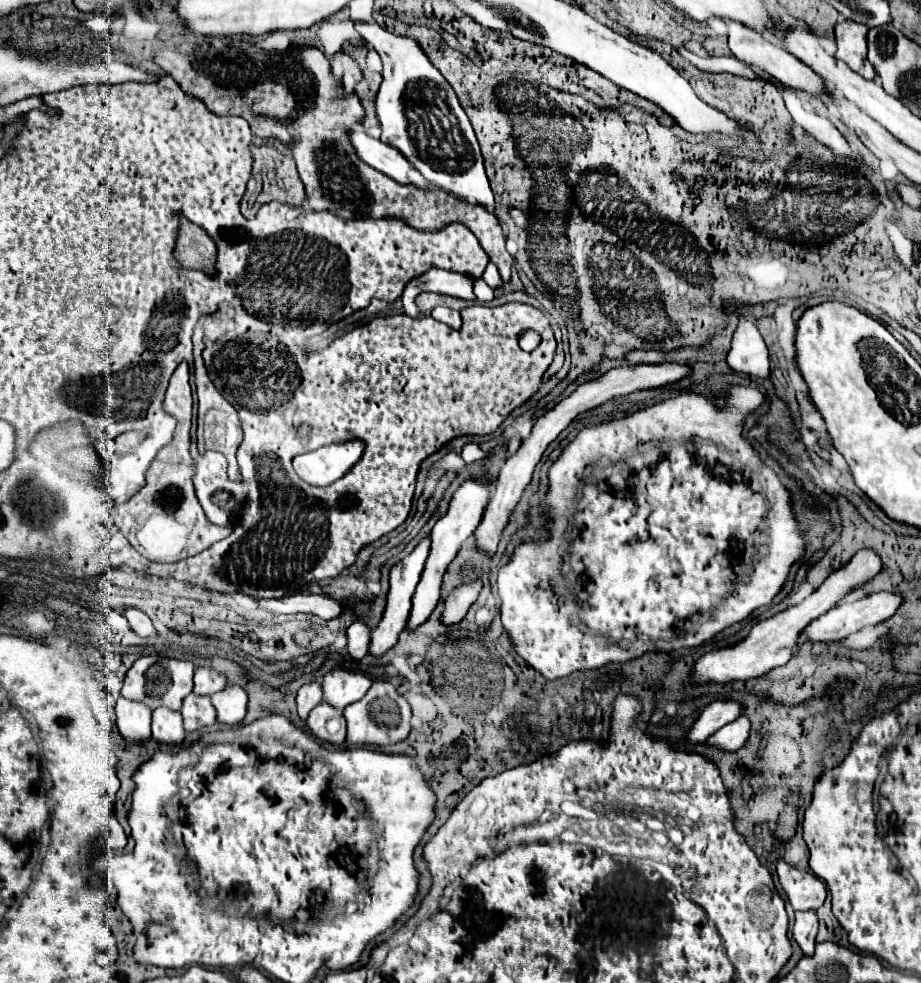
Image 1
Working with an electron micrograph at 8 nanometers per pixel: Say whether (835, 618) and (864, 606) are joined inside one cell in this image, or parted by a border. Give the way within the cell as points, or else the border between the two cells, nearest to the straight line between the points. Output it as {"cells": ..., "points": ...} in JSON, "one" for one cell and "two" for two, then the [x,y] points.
{"cells":"one","points":[[849,610]]}

